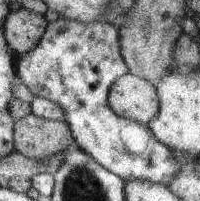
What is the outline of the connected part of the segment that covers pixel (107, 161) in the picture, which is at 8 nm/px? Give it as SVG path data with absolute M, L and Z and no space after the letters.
M60 16L56 21L48 22L39 45L26 55L17 57L16 75L30 89L34 97L52 100L64 111L63 121L69 125L72 137L102 167L110 170L124 181L131 179L150 180L154 183L169 184L177 176L180 167L173 158L172 150L160 143L146 124L119 116L108 101L110 86L121 75L129 72L122 59L119 29L116 23L94 22L83 24Z

